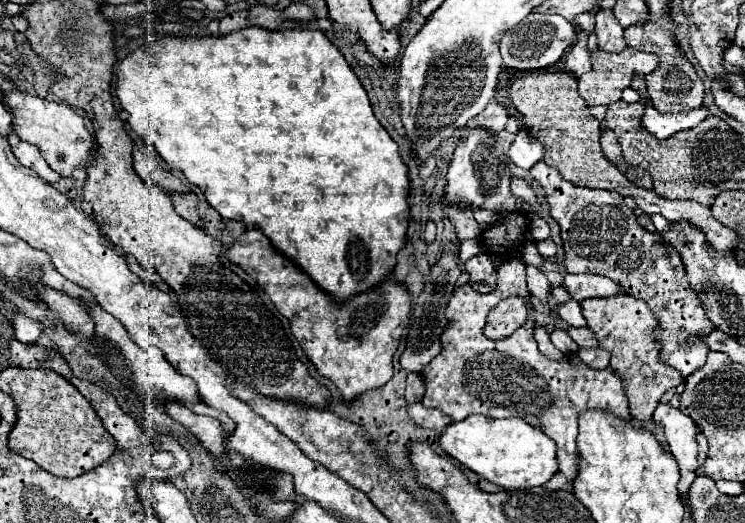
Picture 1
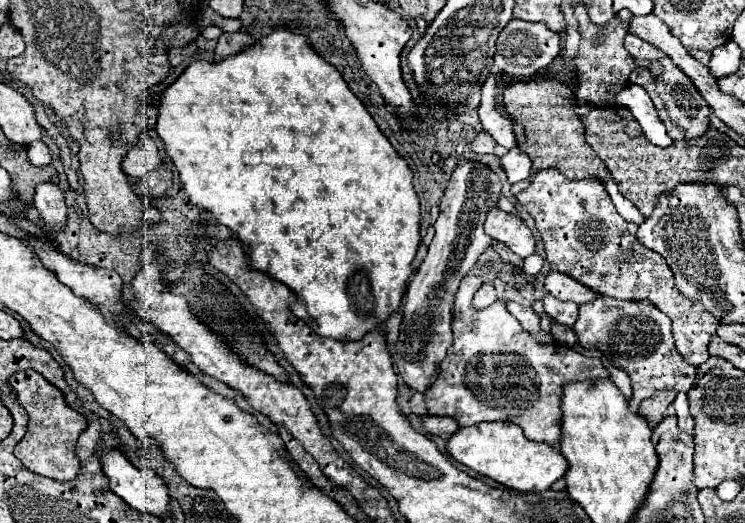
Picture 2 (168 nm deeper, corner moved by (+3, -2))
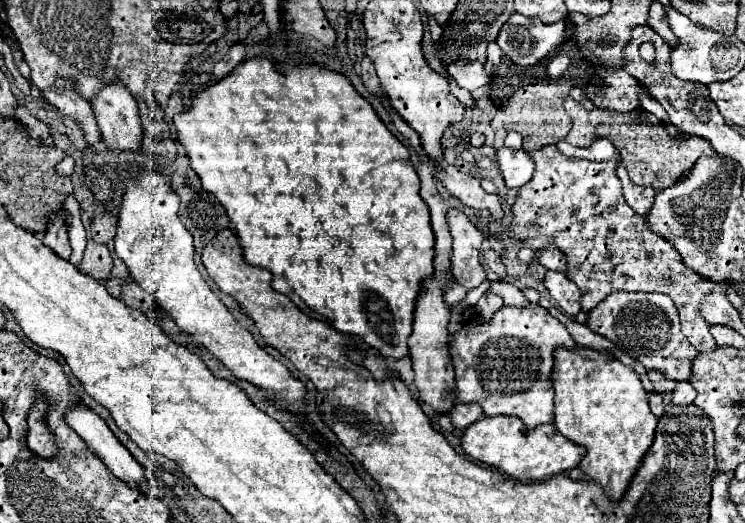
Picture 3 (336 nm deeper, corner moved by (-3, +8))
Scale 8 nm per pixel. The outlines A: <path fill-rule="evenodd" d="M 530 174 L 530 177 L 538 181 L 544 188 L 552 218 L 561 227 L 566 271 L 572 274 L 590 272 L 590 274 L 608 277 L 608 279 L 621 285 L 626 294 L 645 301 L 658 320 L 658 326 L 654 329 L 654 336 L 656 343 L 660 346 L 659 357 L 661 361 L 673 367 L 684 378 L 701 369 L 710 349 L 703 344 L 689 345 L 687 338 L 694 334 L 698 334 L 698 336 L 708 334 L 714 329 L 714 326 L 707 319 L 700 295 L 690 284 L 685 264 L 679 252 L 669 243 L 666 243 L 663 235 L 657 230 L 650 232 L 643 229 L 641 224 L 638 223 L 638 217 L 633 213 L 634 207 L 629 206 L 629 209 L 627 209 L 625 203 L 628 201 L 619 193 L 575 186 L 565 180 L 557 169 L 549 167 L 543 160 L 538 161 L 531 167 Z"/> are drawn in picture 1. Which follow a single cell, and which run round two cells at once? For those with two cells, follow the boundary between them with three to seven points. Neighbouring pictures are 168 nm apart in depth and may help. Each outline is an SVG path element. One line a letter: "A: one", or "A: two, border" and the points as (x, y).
A: one

